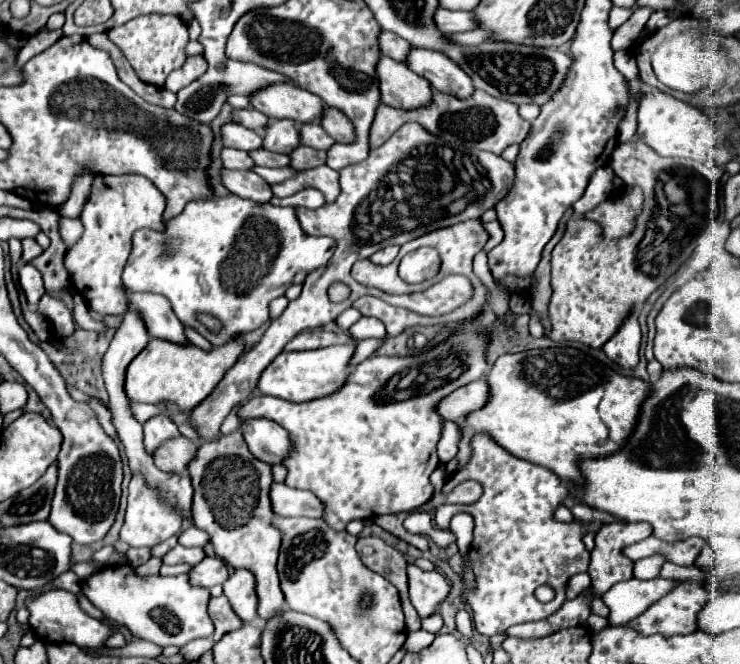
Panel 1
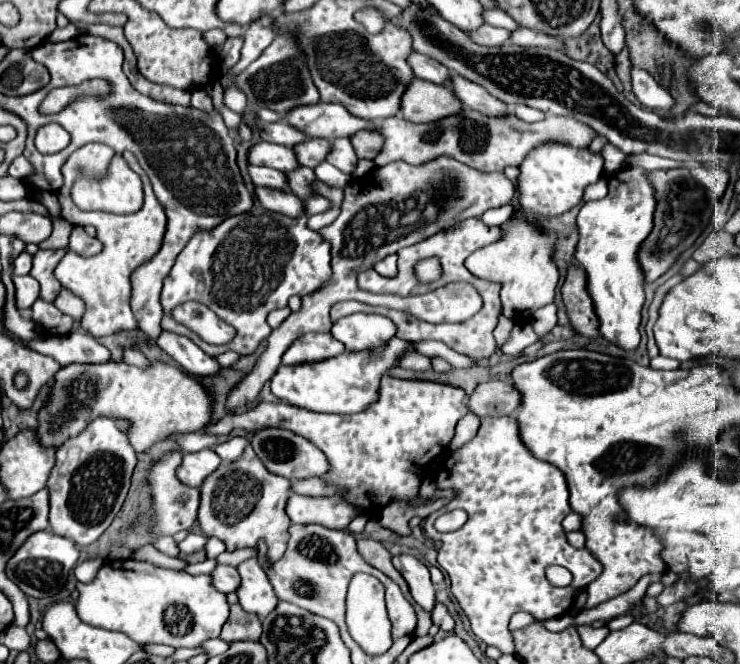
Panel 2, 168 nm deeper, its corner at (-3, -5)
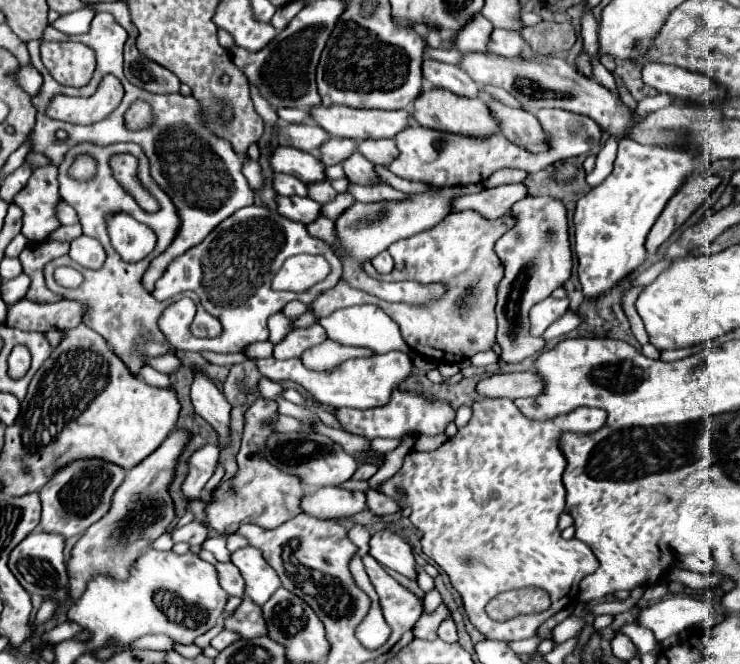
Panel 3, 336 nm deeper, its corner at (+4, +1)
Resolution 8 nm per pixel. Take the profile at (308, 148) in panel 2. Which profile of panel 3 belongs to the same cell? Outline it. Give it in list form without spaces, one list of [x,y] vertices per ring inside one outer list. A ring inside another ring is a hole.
[[[331,137],[331,139],[319,149],[319,155],[321,155],[321,159],[323,159],[325,165],[337,165],[337,163],[343,163],[345,159],[349,159],[355,151],[357,151],[357,141]]]

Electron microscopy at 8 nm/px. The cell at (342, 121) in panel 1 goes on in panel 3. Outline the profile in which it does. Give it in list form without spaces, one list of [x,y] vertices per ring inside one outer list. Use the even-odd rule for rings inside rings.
[[[367,139],[367,141],[361,141],[359,143],[359,153],[363,153],[371,163],[381,165],[381,167],[387,167],[399,155],[393,139],[377,139],[377,141]]]

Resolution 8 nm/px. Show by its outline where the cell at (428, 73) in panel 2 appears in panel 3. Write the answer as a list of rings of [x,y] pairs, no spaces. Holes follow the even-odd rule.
[[[427,59],[423,61],[423,77],[427,83],[447,89],[455,95],[479,97],[477,83],[465,71],[459,71],[457,65],[447,65],[447,63]]]

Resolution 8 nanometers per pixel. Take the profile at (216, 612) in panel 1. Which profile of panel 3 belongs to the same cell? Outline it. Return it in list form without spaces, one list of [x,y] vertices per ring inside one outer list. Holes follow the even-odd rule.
[[[243,597],[243,603],[239,609],[225,619],[225,627],[231,631],[237,631],[243,639],[255,639],[267,635],[267,623],[263,619],[261,607],[251,603],[249,597]]]

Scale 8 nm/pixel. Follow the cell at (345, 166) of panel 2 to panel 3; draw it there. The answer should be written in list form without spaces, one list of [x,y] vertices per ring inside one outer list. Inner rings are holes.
[[[361,153],[351,155],[351,159],[347,159],[347,163],[343,163],[345,175],[357,183],[357,185],[379,185],[383,183],[379,173],[375,171],[375,165],[371,161],[367,161]]]

